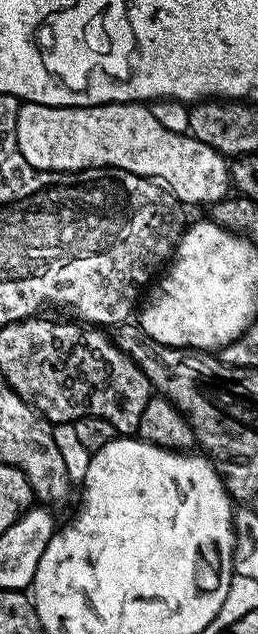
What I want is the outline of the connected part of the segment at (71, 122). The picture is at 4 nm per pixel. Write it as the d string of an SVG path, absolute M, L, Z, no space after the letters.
M27 101L19 104L16 119L16 139L20 147L20 155L28 159L33 169L42 169L46 173L77 173L83 169L119 169L128 171L132 175L152 177L165 185L179 201L187 206L206 205L209 201L221 202L229 194L226 192L230 189L230 169L226 166L227 158L197 137L169 129L150 109L153 108L146 103L48 107Z

